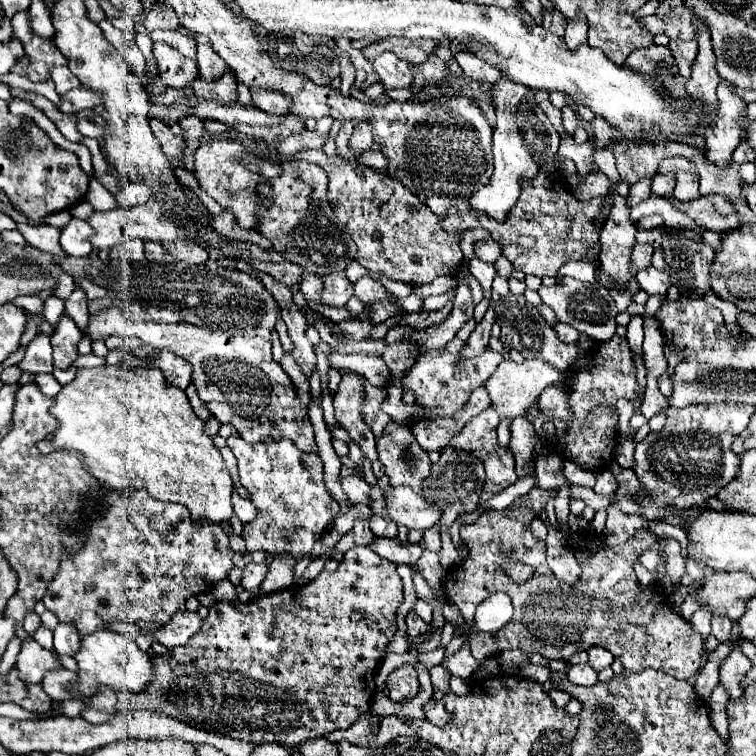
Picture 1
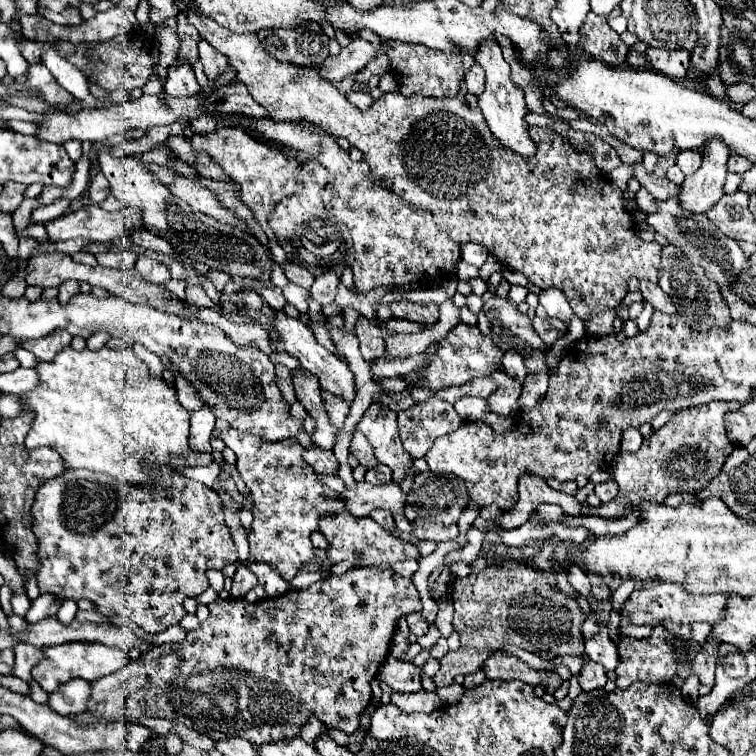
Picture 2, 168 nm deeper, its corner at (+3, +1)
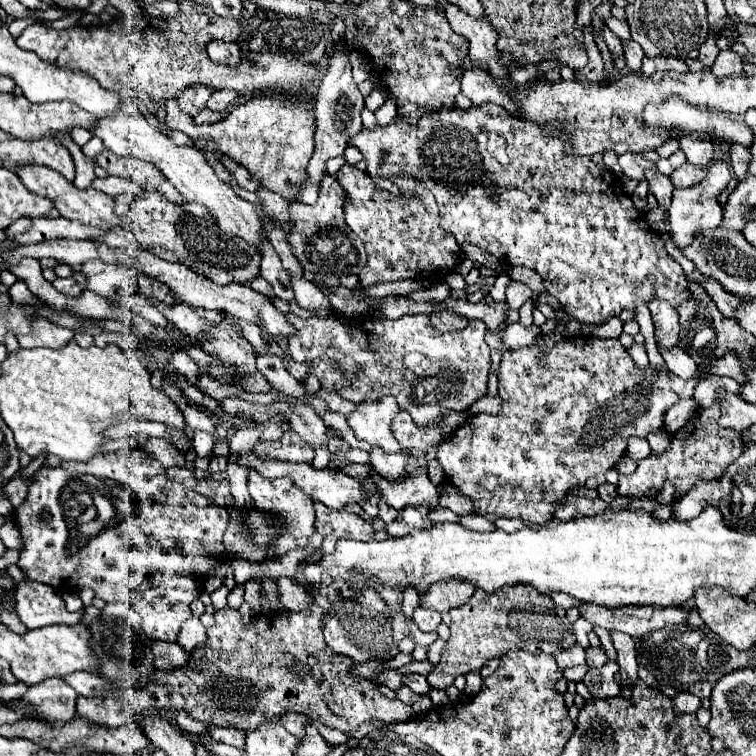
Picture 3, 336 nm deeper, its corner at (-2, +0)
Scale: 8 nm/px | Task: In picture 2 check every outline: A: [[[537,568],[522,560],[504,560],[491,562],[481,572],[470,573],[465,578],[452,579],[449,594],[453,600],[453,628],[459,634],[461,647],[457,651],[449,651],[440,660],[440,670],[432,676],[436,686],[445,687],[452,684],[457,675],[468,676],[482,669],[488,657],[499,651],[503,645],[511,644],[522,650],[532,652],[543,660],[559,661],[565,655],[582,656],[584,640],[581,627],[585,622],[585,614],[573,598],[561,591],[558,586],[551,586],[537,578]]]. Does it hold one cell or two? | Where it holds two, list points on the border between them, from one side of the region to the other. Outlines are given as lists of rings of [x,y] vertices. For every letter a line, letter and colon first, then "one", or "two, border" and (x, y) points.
A: one

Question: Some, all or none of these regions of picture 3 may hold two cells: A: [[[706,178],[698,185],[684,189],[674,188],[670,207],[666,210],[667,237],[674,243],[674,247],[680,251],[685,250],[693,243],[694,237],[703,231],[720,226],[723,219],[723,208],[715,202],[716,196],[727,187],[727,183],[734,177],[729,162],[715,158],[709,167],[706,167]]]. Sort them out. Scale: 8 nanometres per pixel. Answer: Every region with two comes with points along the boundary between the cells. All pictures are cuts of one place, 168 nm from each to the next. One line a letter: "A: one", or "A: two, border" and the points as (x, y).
A: one

